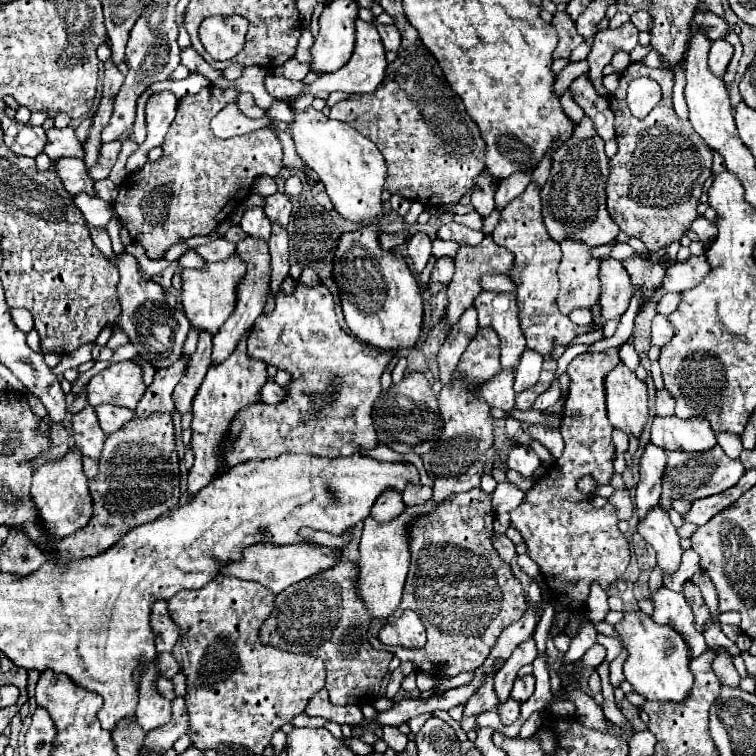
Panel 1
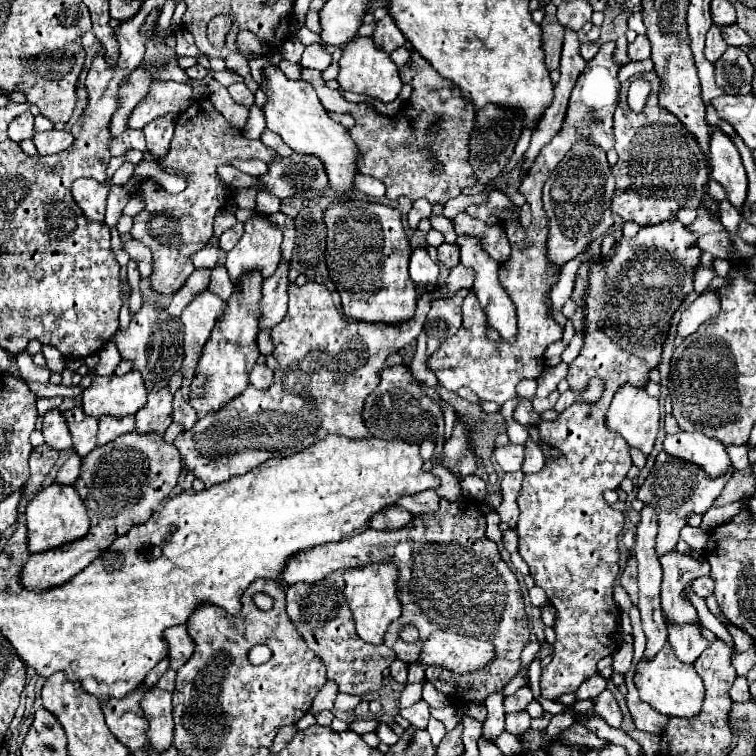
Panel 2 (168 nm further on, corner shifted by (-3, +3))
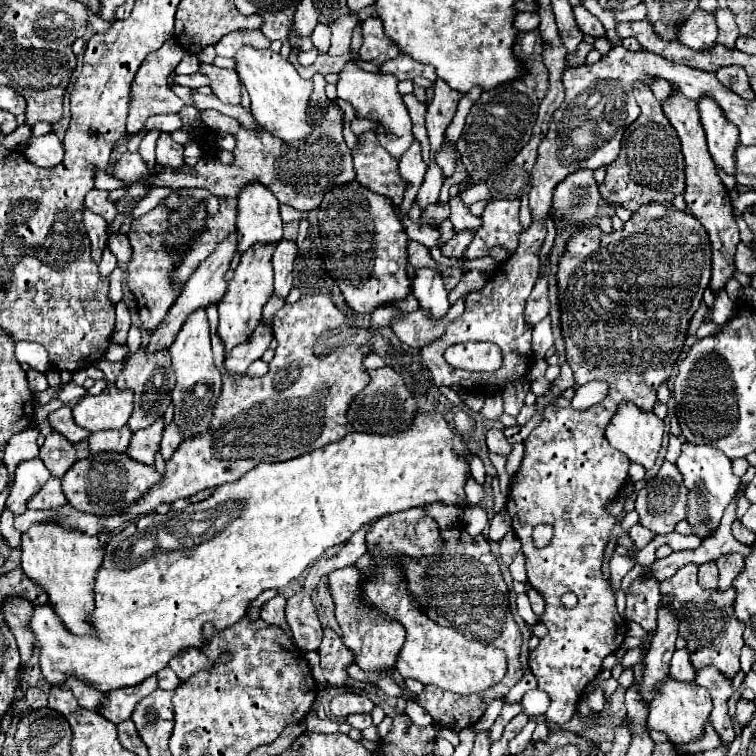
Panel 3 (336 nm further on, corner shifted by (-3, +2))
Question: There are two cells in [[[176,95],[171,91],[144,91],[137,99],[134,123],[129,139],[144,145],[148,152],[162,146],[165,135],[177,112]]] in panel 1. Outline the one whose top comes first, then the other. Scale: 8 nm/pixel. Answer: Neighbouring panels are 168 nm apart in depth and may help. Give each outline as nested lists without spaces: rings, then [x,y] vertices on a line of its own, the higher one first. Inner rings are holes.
[[[147,90],[142,93],[141,97],[137,99],[136,112],[134,123],[131,132],[129,132],[129,139],[137,144],[144,143],[146,136],[145,128],[145,108],[146,102],[149,100],[150,96],[153,95],[153,91]]]
[[[171,91],[153,93],[145,108],[145,141],[142,143],[148,152],[162,146],[165,135],[177,112],[176,95]]]

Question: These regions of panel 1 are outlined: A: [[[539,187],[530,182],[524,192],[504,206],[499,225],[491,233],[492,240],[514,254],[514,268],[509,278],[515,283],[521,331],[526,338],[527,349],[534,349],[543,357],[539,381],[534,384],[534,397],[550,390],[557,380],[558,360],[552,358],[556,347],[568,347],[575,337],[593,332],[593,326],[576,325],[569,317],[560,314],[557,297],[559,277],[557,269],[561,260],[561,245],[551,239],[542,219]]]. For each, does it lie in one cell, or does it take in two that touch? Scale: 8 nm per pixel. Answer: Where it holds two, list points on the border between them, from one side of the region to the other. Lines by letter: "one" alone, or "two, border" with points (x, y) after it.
A: one

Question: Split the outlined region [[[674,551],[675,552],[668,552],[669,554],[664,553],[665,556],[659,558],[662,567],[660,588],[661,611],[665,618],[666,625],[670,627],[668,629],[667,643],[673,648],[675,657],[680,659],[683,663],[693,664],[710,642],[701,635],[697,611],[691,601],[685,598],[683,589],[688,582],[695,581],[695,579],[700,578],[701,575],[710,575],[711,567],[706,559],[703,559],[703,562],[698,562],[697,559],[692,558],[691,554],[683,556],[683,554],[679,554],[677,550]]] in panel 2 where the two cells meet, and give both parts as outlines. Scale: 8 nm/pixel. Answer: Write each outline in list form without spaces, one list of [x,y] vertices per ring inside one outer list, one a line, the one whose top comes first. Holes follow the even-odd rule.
[[[677,550],[661,556],[662,581],[660,588],[661,611],[666,625],[698,625],[699,618],[695,606],[685,598],[683,589],[688,582],[701,575],[710,575],[711,567],[706,559],[698,562],[692,555],[683,556]]]
[[[678,625],[668,629],[667,643],[681,662],[693,664],[710,642],[702,636],[698,625]]]

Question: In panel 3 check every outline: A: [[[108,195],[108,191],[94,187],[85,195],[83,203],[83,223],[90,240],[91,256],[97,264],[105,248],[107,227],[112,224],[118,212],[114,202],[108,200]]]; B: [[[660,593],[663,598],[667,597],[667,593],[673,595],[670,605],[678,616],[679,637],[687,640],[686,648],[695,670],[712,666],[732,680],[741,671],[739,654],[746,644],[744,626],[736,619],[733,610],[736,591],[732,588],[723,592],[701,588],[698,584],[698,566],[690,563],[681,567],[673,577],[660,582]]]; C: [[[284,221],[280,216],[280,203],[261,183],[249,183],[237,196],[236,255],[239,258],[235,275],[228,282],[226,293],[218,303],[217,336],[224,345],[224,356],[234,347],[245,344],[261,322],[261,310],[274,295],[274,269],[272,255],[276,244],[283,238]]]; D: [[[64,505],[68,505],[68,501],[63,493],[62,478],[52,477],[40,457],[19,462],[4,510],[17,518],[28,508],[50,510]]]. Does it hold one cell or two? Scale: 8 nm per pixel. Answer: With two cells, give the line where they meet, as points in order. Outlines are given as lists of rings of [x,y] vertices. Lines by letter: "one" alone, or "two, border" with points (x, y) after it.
A: two, border (84, 207), (86, 206), (99, 214), (108, 225)
B: one
C: two, border (275, 244), (256, 242), (238, 257)
D: two, border (51, 475), (27, 502), (28, 507)

